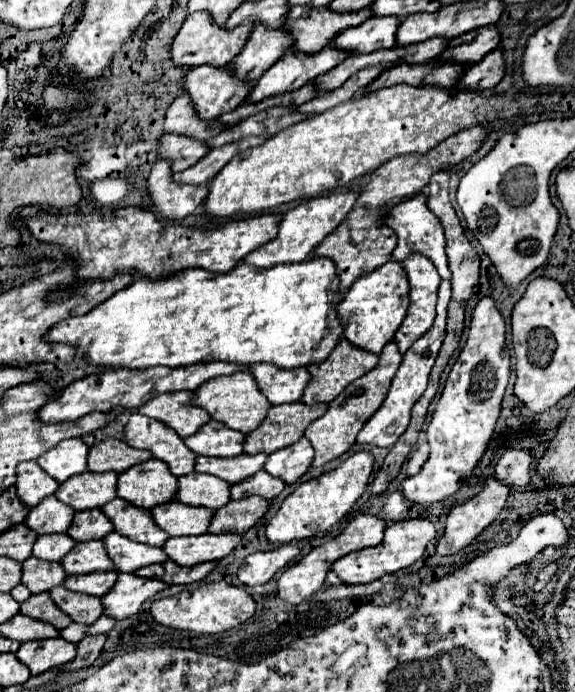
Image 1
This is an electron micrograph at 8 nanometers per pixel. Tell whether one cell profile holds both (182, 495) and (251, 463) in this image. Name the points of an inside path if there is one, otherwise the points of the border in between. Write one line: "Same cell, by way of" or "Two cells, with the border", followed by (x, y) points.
Two cells, with the border (194, 472), (214, 475), (215, 477), (223, 479), (223, 481), (229, 483), (230, 486)

